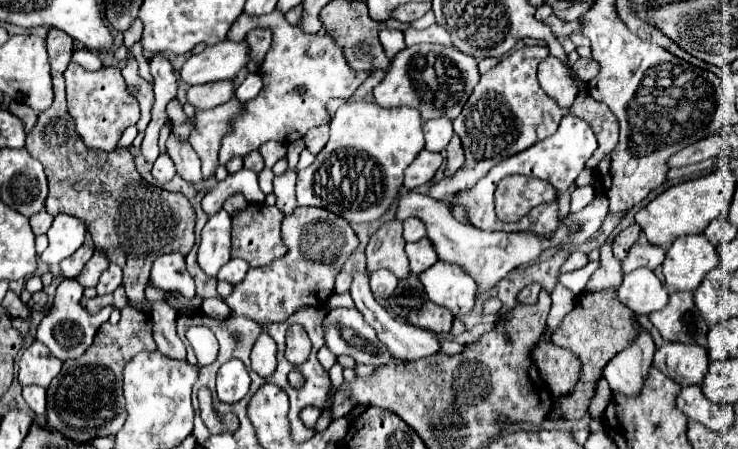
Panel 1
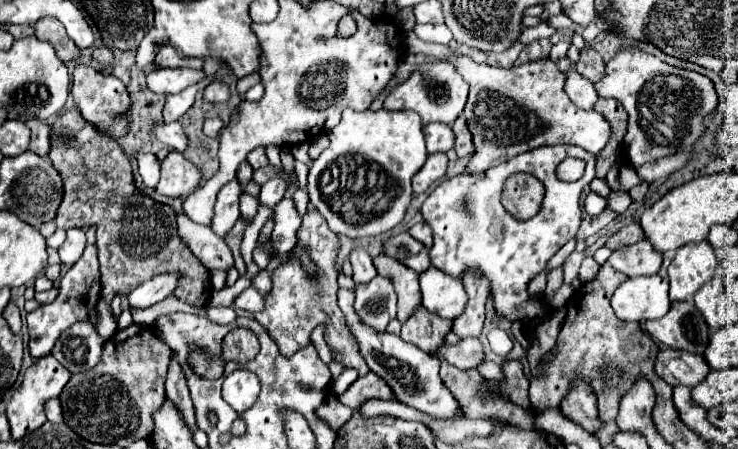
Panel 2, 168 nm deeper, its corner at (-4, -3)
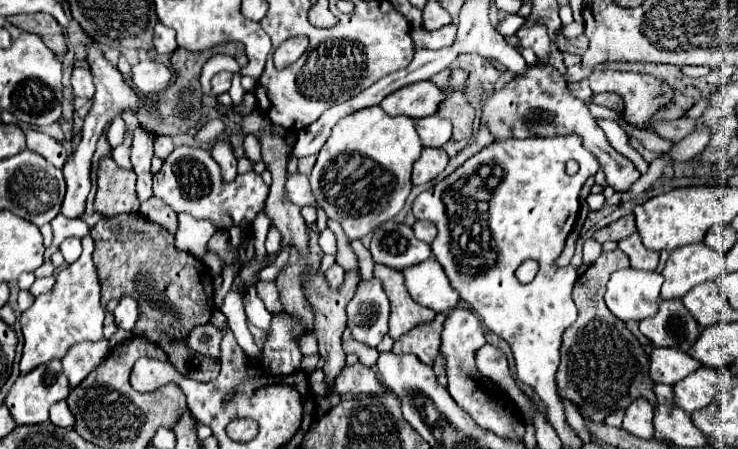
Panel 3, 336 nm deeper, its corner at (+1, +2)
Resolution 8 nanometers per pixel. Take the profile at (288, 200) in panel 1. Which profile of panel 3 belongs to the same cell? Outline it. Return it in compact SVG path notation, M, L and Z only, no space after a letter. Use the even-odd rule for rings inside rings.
M270 225L270 231L268 231L264 245L266 245L266 253L276 253L280 249L280 233L274 225Z

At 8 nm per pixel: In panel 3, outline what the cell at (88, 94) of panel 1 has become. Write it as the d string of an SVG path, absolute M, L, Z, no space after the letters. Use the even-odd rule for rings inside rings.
M76 67L70 83L72 83L74 97L86 97L86 99L94 97L94 83L92 83L92 71L90 69Z

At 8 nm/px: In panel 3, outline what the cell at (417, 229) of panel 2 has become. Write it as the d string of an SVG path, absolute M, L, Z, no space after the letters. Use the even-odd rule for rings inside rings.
M416 221L412 225L412 229L414 229L416 239L420 239L424 243L432 243L432 239L436 237L436 227L430 221Z

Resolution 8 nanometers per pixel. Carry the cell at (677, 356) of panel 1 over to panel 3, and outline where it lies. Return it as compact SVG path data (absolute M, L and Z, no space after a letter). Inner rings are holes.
M654 347L650 353L650 377L656 383L676 385L700 367L700 361L696 361L688 353L680 353L680 349Z

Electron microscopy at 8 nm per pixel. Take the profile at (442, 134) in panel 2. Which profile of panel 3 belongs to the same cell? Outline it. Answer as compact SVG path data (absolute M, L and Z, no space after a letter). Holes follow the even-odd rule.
M430 115L416 121L416 131L424 147L442 147L452 137L452 125L438 115Z

